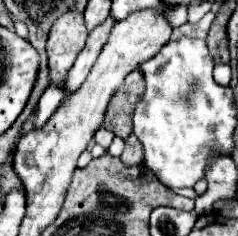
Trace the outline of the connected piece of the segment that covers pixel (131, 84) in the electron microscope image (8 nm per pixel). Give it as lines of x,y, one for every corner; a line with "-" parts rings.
134,70
126,76
124,84
112,96
106,108
104,128
112,130
116,136
126,140
132,134
132,112
136,108
136,102
140,102
142,94
144,94
144,76
140,70

